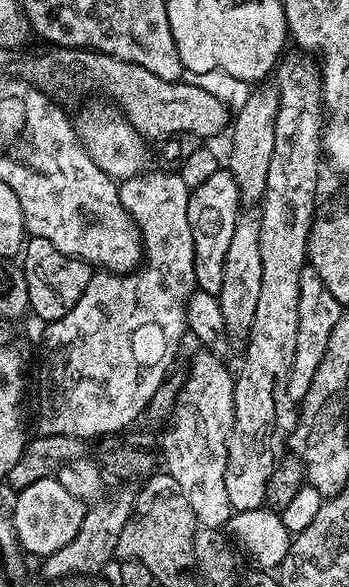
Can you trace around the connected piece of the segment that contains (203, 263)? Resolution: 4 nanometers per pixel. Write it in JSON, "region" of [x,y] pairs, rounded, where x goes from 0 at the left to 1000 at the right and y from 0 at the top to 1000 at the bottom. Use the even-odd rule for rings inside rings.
{"region":[[[628,284],[616,298],[570,312],[542,330],[542,371],[564,429],[564,492],[630,501],[639,489],[639,455],[662,404],[673,400],[682,370],[696,363],[691,329],[653,284]]]}

